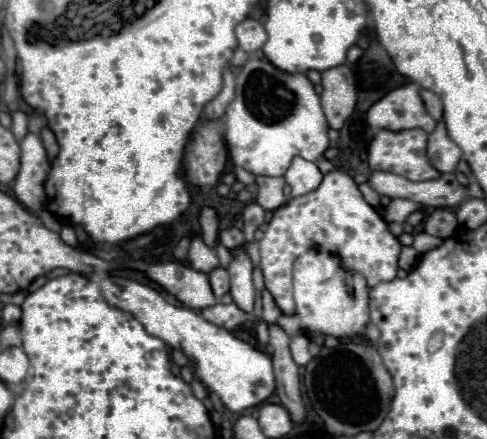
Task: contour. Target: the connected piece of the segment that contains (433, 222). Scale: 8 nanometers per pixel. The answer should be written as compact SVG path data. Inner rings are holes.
M434 210L424 222L424 232L430 234L430 236L438 236L438 238L446 240L446 238L454 236L456 226L458 226L458 222L456 222L454 212L450 212L450 210Z

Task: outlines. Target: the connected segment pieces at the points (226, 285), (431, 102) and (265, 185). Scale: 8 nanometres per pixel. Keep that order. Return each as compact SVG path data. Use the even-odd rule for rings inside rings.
M214 268L208 278L210 278L210 284L212 284L212 290L214 290L216 298L224 296L230 290L230 276L224 268Z
M422 90L420 96L422 96L424 106L430 112L430 116L434 116L434 120L442 120L442 102L440 102L440 98L430 90Z
M256 176L256 186L258 186L258 204L266 210L276 210L286 202L284 198L284 178L282 176Z

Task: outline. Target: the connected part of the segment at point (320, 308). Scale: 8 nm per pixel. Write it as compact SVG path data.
M310 250L308 254L300 256L294 262L294 300L296 300L296 314L286 316L282 314L278 318L278 326L288 334L306 334L306 332L322 332L326 336L334 338L354 338L358 336L368 320L368 286L366 280L360 274L352 276L354 296L348 292L346 274L340 270L338 264L332 260L320 260L314 256L316 252Z

